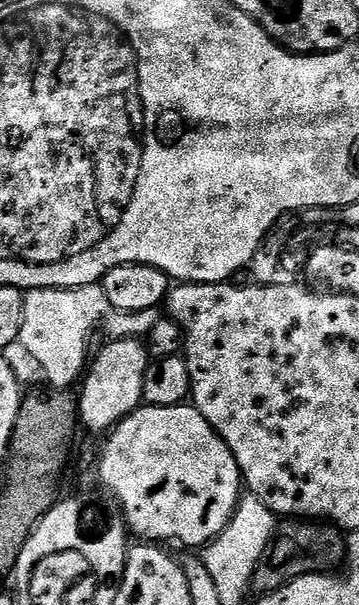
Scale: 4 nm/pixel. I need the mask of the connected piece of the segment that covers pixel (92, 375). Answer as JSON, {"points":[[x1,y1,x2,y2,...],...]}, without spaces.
{"points":[[123,337,120,341,111,341,99,354,94,354,85,376,82,378,83,390,78,390,79,398,79,420,82,428,92,429,100,435,106,434,123,421,130,413,143,405,143,388,145,387,145,371,149,364,149,349,146,344,134,341,131,337]]}

